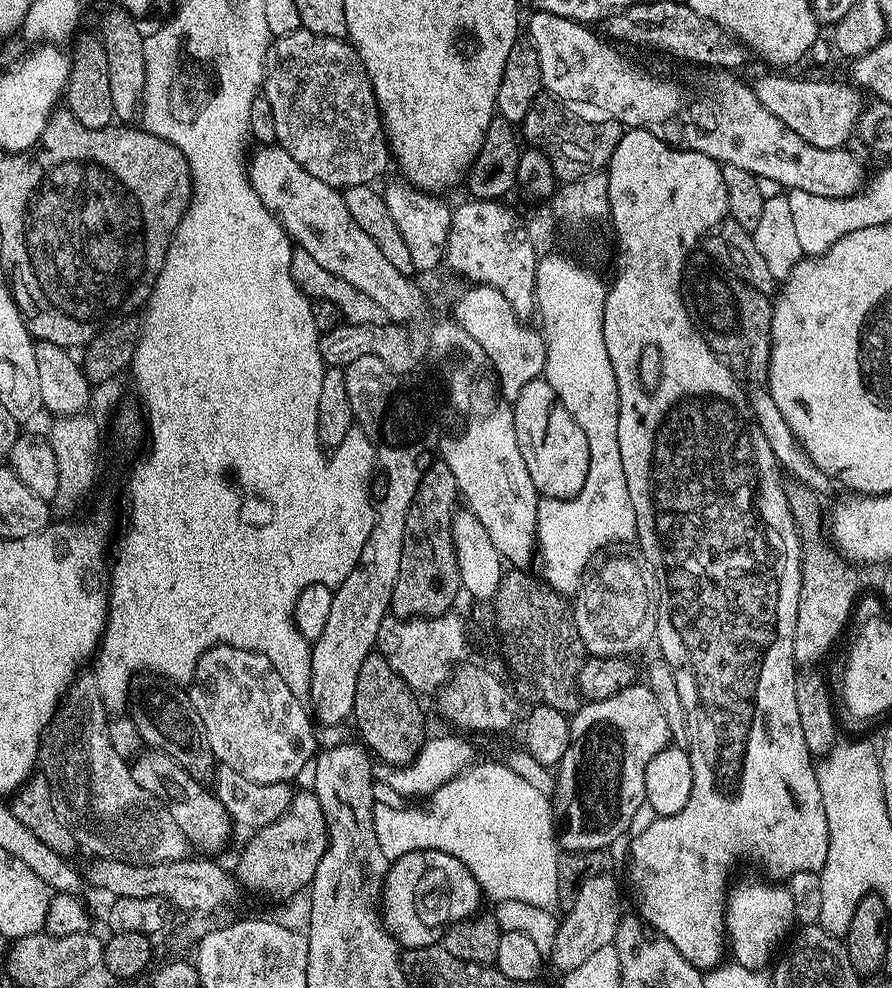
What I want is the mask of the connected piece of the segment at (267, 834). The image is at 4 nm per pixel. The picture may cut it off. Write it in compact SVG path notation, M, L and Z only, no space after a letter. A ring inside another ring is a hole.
M297 791L282 818L270 826L255 829L251 836L252 841L240 856L240 865L234 868L234 875L241 885L276 900L284 900L303 888L305 891L311 885L314 870L328 845L328 828L316 793Z

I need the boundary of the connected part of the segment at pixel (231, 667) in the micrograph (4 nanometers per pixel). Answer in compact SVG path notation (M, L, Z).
M215 644L212 648L207 648L207 650L196 659L196 667L192 669L192 678L187 685L186 691L188 697L192 699L194 710L198 710L198 718L204 727L204 734L208 741L211 755L215 757L220 764L230 766L230 770L238 770L238 774L242 774L242 778L250 778L250 782L258 782L259 784L278 782L279 784L286 784L295 781L295 776L303 770L307 762L309 765L309 762L317 755L317 733L314 731L314 724L310 719L309 709L302 703L301 697L295 696L290 690L290 686L286 686L284 672L281 671L281 669L276 669L272 663L274 663L273 657L263 656L261 652L251 652L250 650L242 650L234 646Z

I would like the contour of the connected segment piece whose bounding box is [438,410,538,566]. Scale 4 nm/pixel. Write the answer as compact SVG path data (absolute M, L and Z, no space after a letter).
M488 410L474 411L472 422L468 427L468 433L464 438L454 438L438 444L439 459L446 466L450 466L450 474L454 474L456 491L466 503L467 511L482 522L486 534L490 534L490 542L499 550L501 557L508 560L509 565L524 566L528 555L534 552L534 521L536 518L536 505L538 493L530 474L526 470L526 464L522 462L522 454L518 450L518 438L514 434L514 418L505 417L493 424Z

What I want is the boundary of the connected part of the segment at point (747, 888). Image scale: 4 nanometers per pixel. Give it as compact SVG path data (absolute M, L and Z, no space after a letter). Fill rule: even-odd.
M758 882L734 888L727 893L724 912L729 953L733 961L744 969L765 969L768 960L773 959L775 947L780 942L782 944L795 927L794 900L786 886L776 888L766 882Z

